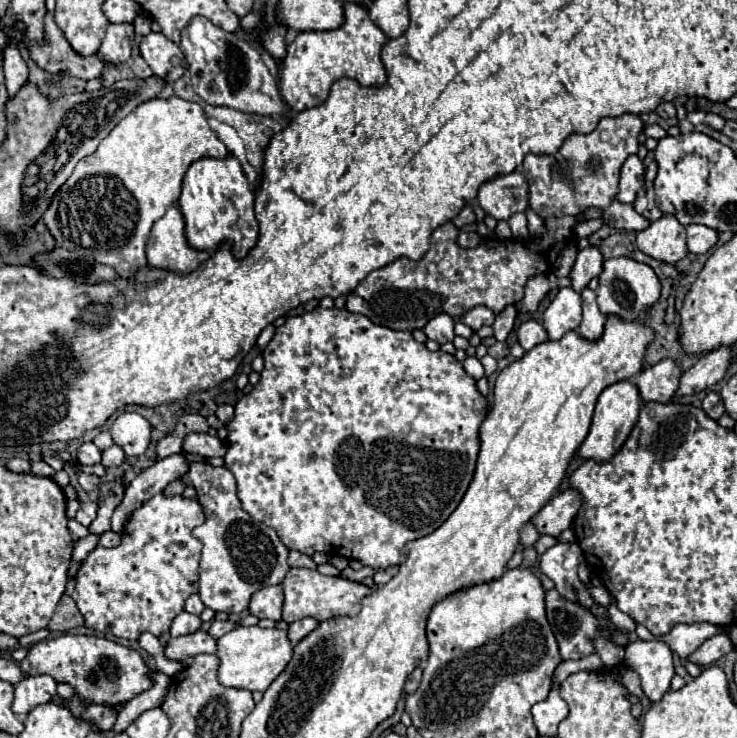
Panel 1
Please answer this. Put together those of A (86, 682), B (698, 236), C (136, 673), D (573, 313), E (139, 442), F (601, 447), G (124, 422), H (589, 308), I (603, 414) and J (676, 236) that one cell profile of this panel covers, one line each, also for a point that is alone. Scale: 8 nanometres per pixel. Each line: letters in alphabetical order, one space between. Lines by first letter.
A C
B
D
E G
F I
H
J

